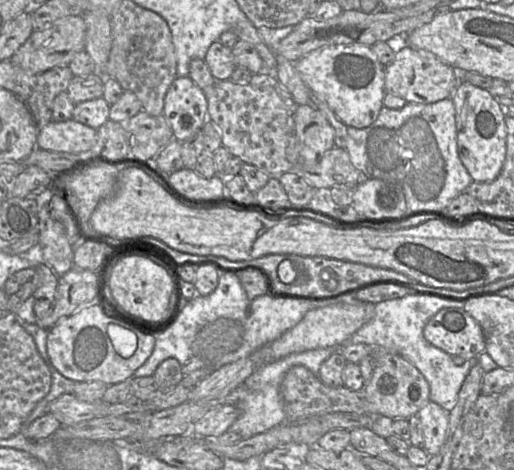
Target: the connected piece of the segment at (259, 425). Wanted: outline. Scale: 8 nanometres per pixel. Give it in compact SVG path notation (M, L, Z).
M322 348L293 353L278 361L258 368L243 383L247 389L247 394L243 401L236 404L241 414L231 425L229 431L238 433L242 439L248 439L286 422L286 415L283 409L283 400L280 392L280 384L286 372L294 366L304 366L319 377L319 370L322 363L336 351L340 351L340 349Z

